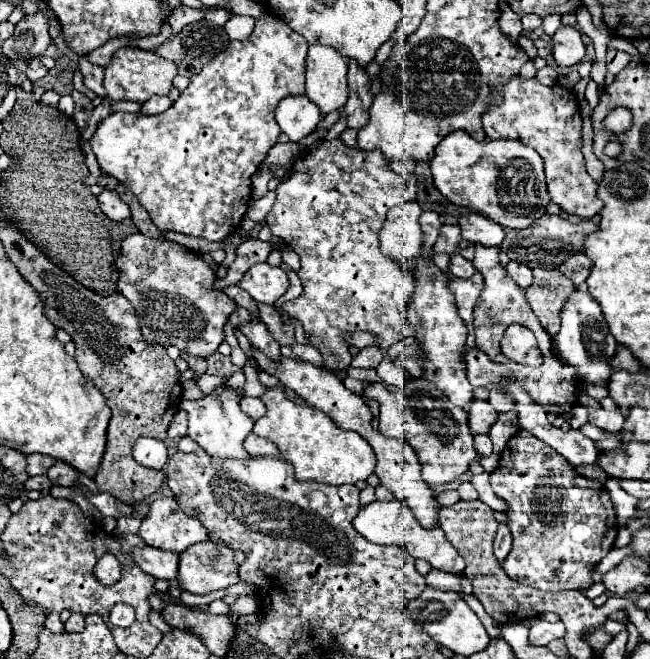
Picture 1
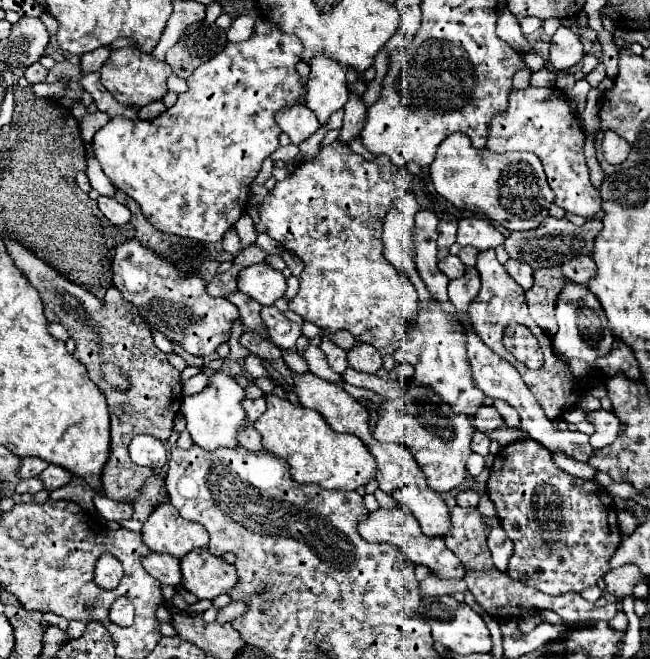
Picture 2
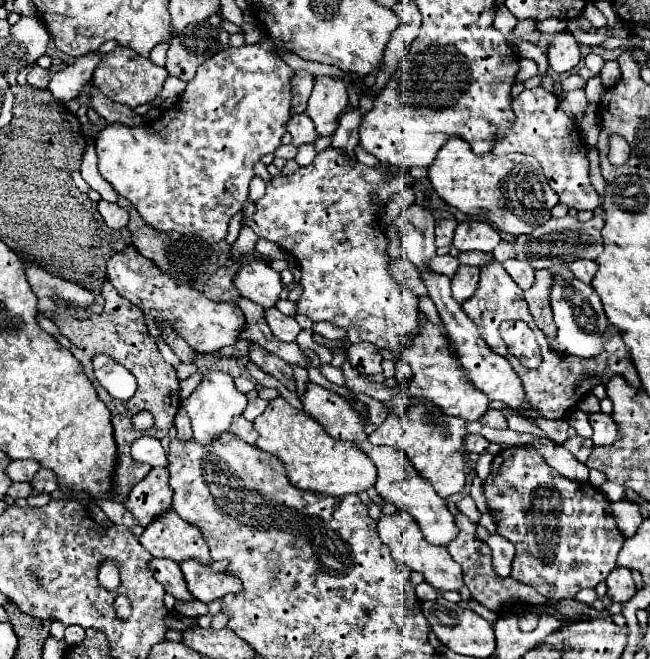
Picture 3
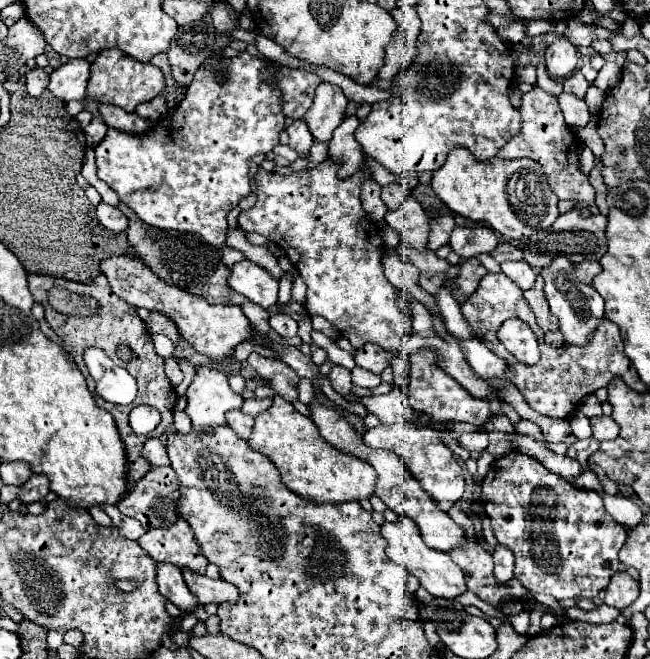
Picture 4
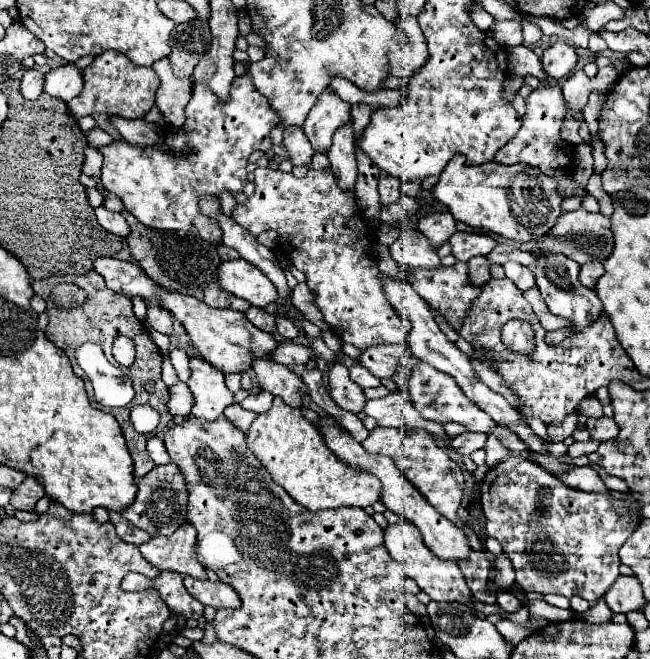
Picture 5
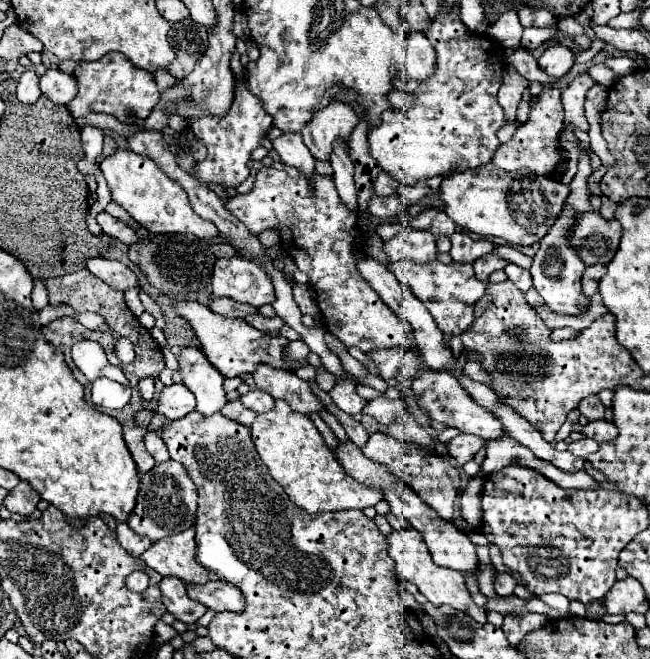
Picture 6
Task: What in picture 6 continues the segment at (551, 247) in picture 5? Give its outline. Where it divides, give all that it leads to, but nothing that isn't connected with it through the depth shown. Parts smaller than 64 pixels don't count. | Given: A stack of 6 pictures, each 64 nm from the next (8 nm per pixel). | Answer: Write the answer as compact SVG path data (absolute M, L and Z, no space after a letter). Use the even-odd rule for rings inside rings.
M584 212L578 216L578 224L572 232L572 246L578 250L586 266L608 264L618 252L622 228L618 220L606 220L596 212Z

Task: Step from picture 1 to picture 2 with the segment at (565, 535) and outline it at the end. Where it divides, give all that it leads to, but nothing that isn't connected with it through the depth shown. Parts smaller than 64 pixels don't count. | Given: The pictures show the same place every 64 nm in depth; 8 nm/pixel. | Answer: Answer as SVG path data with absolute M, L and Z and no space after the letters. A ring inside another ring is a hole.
M536 440L504 446L486 482L500 526L514 542L508 576L544 594L582 592L610 570L610 558L622 542L610 494L596 482L568 476L552 462L550 450Z

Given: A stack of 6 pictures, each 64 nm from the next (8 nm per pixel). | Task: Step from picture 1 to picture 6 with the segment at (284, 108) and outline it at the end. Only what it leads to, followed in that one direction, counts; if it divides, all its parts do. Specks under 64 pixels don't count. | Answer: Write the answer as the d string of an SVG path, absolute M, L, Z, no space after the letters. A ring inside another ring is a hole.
M282 134L280 138L276 138L272 142L274 150L278 152L280 160L288 166L294 166L300 170L300 174L304 174L308 180L312 180L310 176L314 174L314 156L308 152L306 144L302 142L300 134Z

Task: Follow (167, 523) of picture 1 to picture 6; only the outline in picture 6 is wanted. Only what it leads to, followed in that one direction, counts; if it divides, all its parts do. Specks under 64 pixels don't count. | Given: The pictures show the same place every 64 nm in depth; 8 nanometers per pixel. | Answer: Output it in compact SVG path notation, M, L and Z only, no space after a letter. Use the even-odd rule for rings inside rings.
M194 528L154 542L140 558L160 576L176 576L186 584L208 582L208 570L196 562Z

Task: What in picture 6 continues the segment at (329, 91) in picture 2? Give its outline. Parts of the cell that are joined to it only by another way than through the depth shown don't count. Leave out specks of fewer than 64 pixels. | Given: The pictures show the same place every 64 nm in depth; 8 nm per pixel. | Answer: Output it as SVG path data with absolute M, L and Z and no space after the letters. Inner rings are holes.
M332 102L330 106L316 112L314 120L302 130L302 140L316 160L330 162L334 142L350 142L350 134L358 124L358 116L350 104Z

